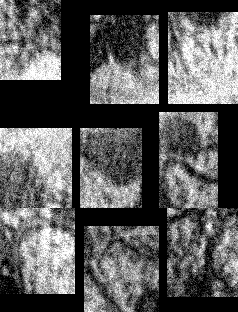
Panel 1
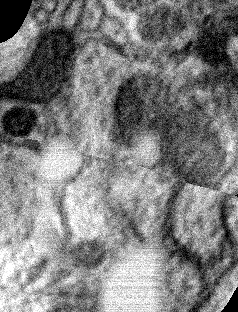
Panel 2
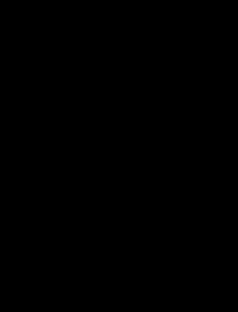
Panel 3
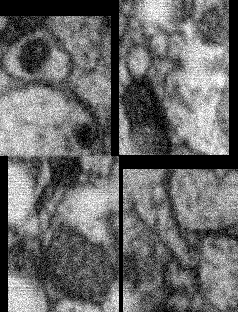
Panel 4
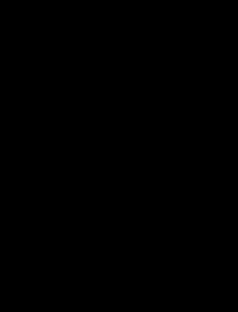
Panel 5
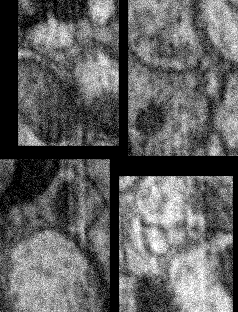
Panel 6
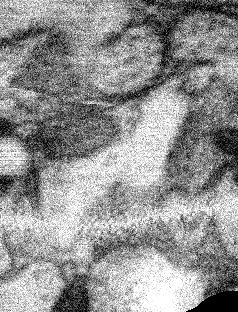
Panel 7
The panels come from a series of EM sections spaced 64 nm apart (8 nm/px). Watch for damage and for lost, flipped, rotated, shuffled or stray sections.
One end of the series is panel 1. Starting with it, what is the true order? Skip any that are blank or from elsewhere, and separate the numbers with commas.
1, 6, 2, 7, 4

